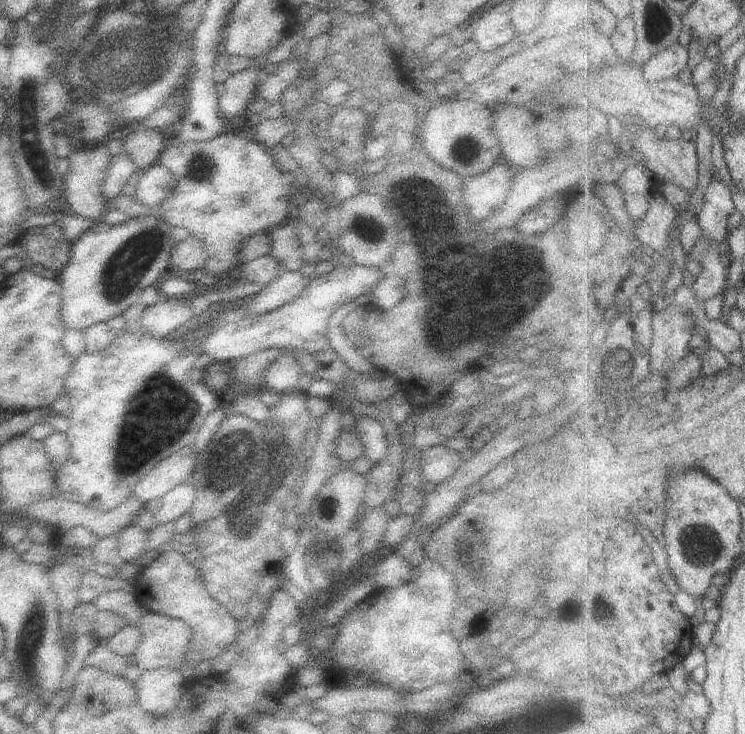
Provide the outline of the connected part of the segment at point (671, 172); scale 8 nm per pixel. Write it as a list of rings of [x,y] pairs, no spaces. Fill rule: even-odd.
[[[637,126],[631,128],[635,132],[632,142],[635,149],[641,156],[641,162],[648,169],[650,174],[657,174],[667,182],[675,182],[681,188],[685,188],[687,192],[693,193],[697,184],[699,184],[699,156],[697,156],[696,142],[690,137],[680,138],[676,140],[657,137],[653,128],[647,126],[646,130],[641,130]]]

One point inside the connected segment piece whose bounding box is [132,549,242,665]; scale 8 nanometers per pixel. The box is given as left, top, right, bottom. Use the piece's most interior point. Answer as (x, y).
(171, 585)

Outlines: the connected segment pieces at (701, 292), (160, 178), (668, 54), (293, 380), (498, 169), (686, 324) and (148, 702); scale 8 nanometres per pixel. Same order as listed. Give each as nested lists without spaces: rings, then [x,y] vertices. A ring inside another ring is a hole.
[[[701,234],[701,238],[689,254],[692,260],[702,265],[701,273],[692,284],[692,292],[695,298],[703,302],[728,291],[728,266],[721,262],[721,253],[725,247],[725,243],[705,238]]]
[[[155,162],[138,178],[133,196],[143,206],[155,210],[167,198],[167,194],[171,194],[171,188],[175,188],[173,176]]]
[[[675,42],[665,50],[658,52],[644,64],[644,75],[648,82],[657,82],[677,77],[689,64],[689,48]]]
[[[292,350],[284,352],[276,357],[276,360],[268,367],[264,382],[264,392],[259,392],[263,399],[269,395],[287,395],[297,391],[297,381],[303,375],[300,363],[292,356]]]
[[[499,162],[489,172],[477,178],[467,178],[463,198],[469,208],[469,216],[479,222],[499,210],[509,192],[513,176],[513,170],[505,162]]]
[[[669,304],[654,311],[650,373],[667,378],[669,370],[691,352],[689,342],[696,330],[697,322],[689,307]]]
[[[159,668],[141,671],[137,697],[141,710],[153,716],[167,716],[179,703],[188,680],[177,669]]]

